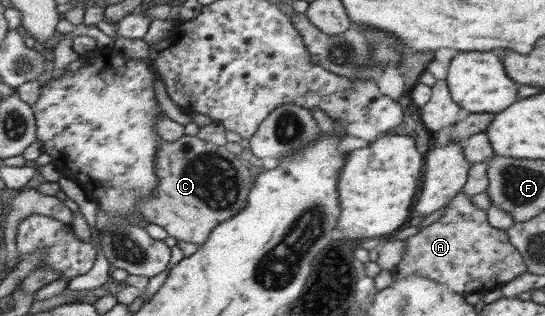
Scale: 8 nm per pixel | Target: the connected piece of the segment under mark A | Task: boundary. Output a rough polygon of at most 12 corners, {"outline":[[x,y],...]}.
{"outline":[[458,193],[392,272],[459,295],[526,271],[506,231]]}

